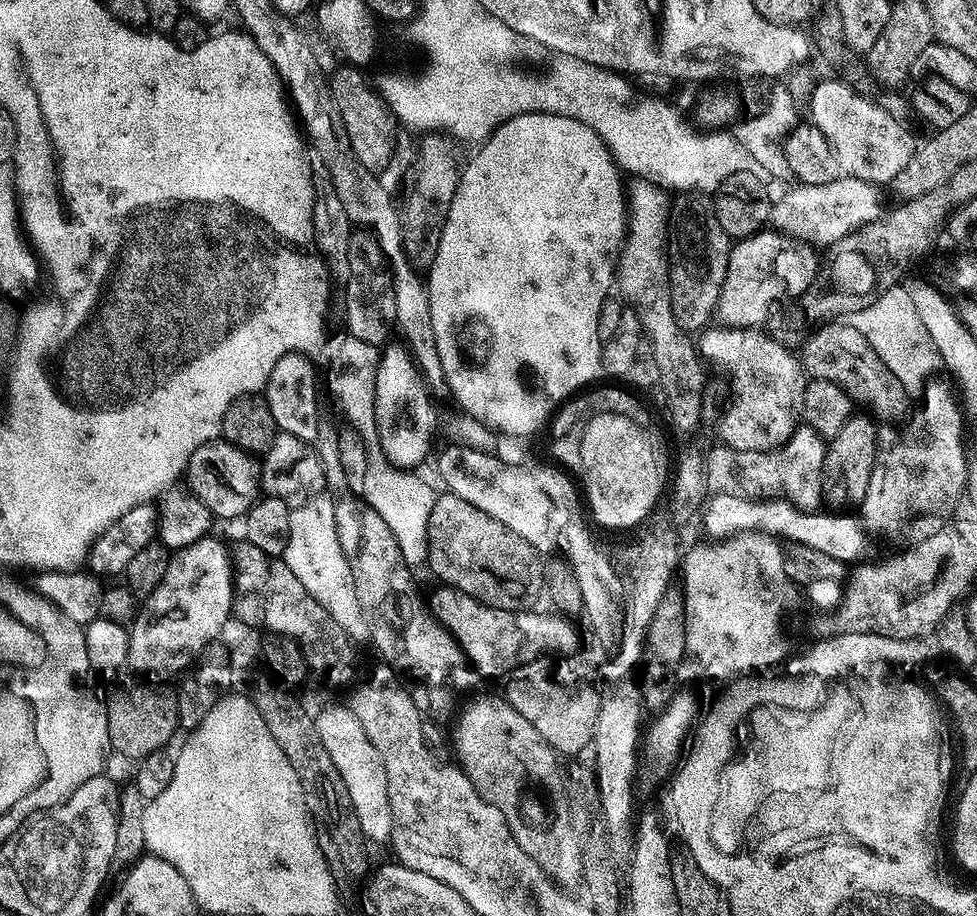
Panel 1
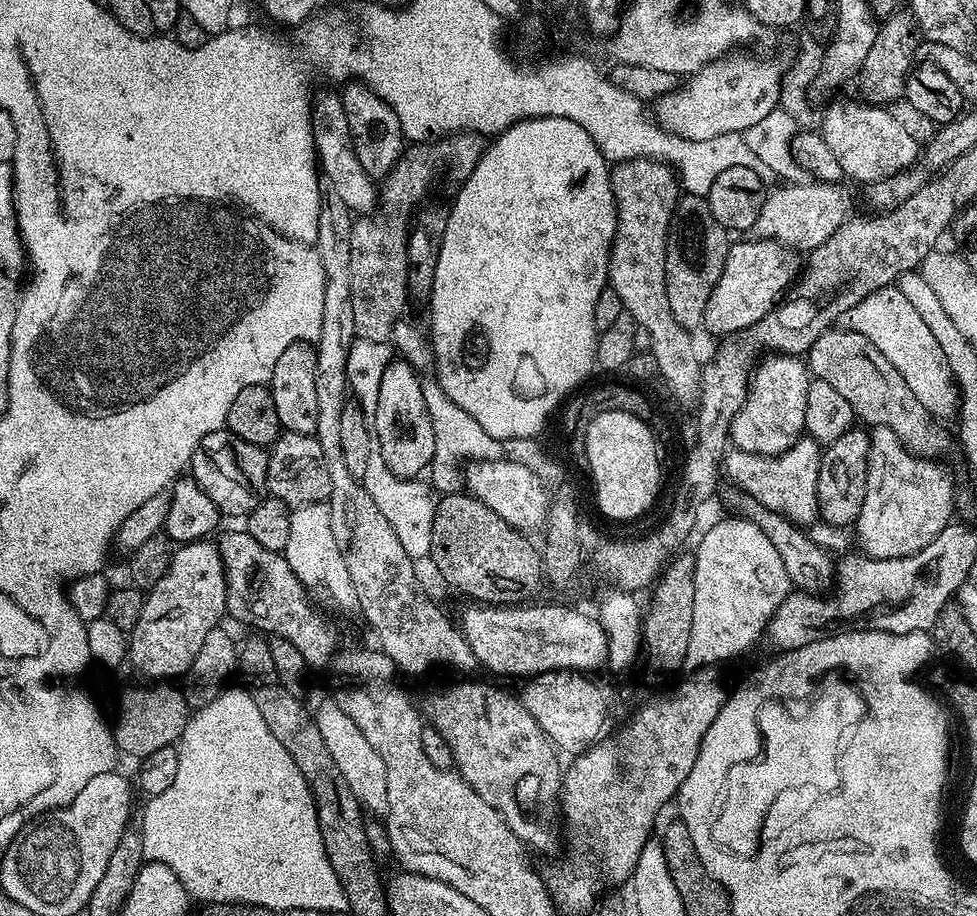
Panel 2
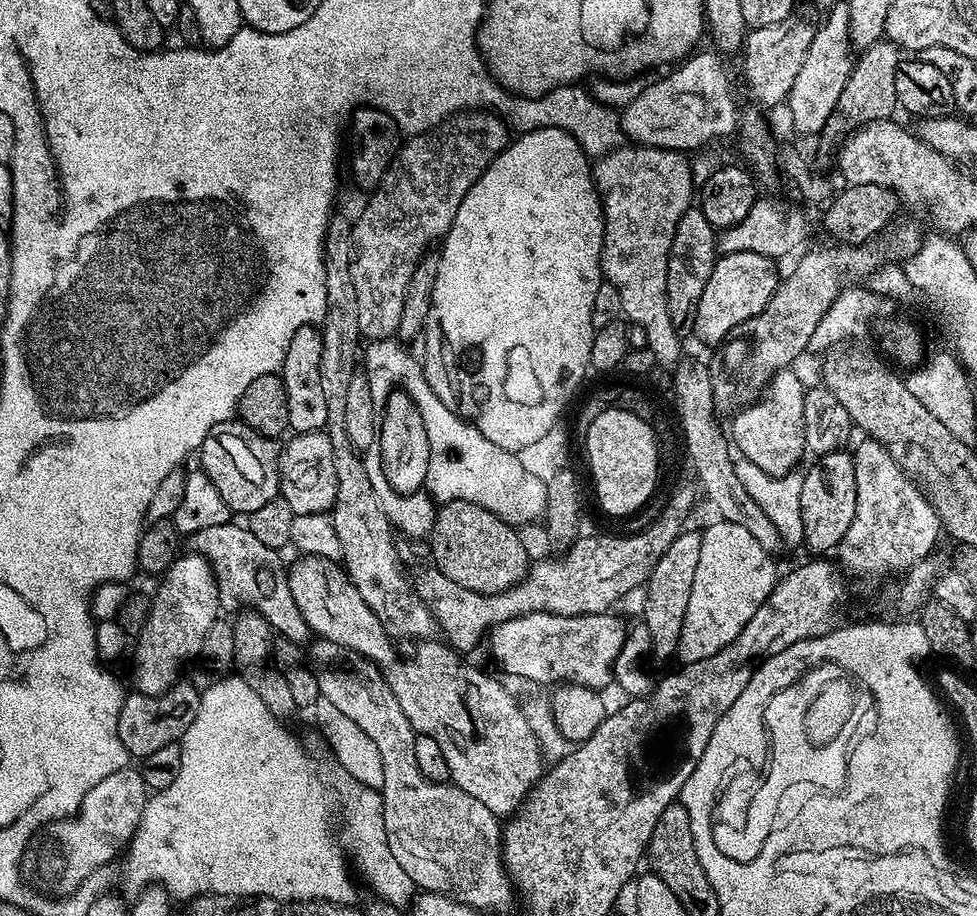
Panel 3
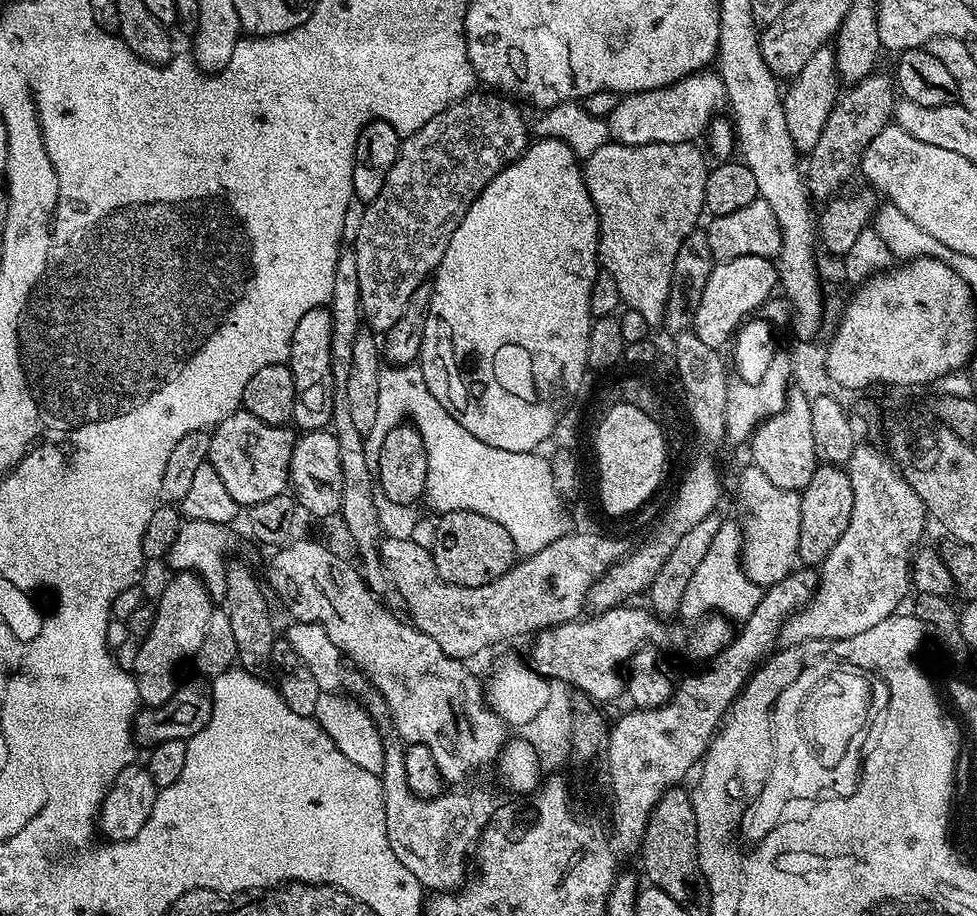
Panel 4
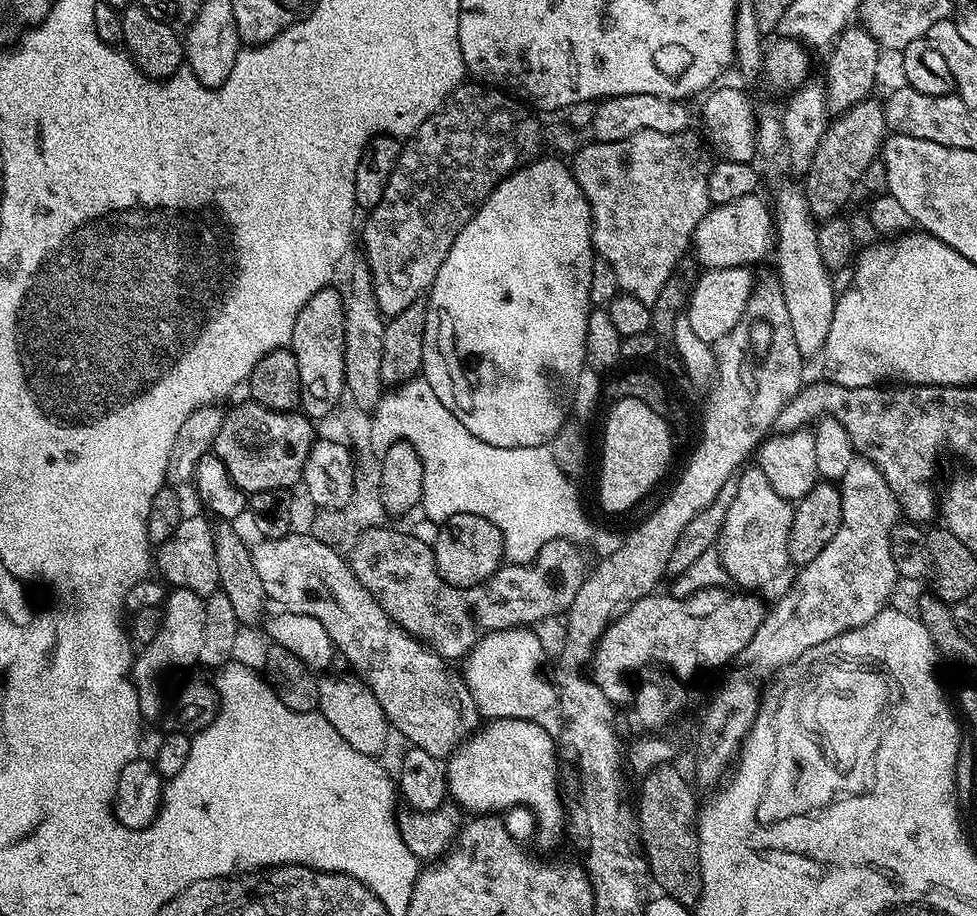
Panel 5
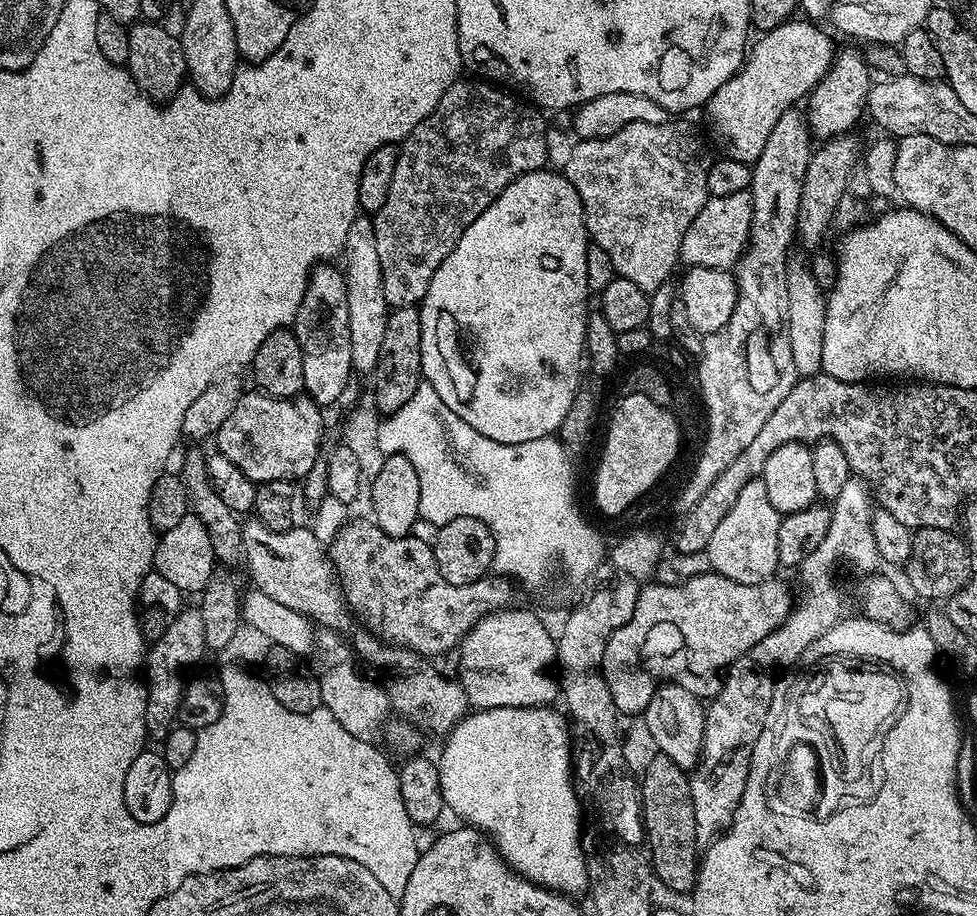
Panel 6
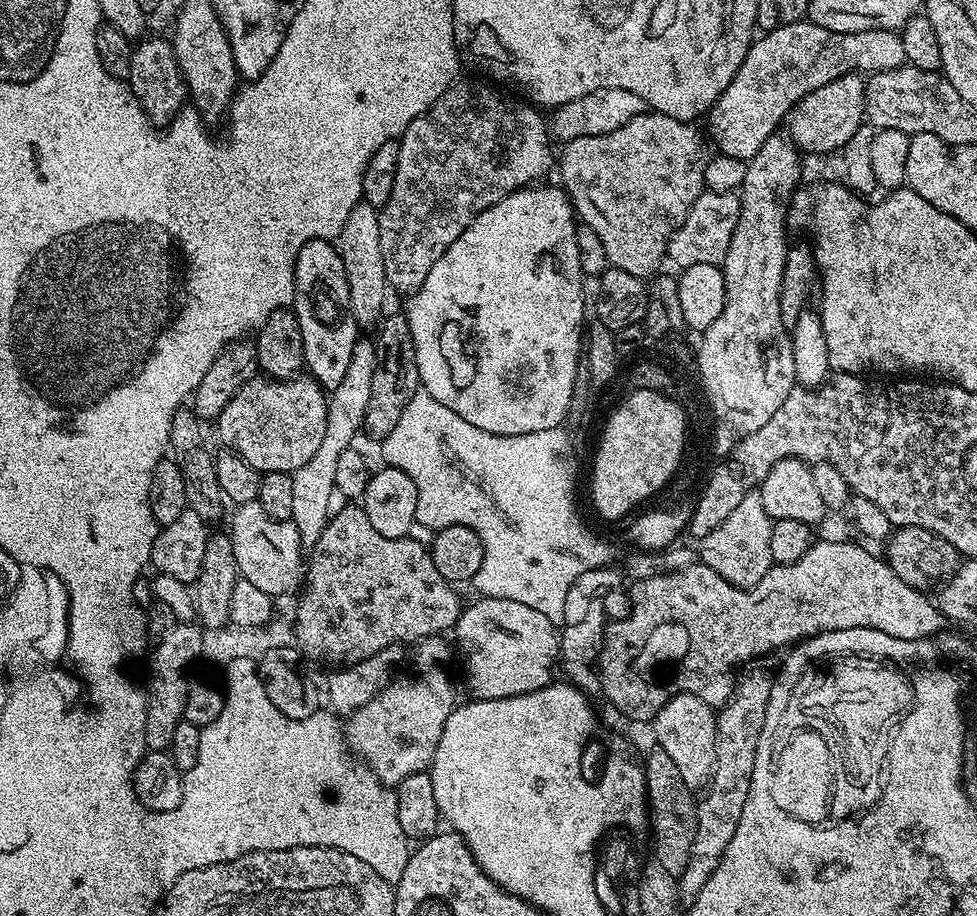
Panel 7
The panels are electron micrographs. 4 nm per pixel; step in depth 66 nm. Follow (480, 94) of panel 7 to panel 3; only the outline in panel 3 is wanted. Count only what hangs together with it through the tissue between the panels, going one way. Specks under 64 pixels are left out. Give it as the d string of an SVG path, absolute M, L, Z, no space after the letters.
M465 110L457 112L455 116L448 117L443 120L437 128L431 132L419 132L417 136L405 139L401 143L399 152L396 153L395 160L386 170L386 174L382 178L380 187L371 193L372 196L368 200L368 205L360 212L360 217L354 220L350 228L350 244L354 249L352 258L352 277L354 278L354 291L358 298L358 330L361 337L365 341L375 342L378 340L386 340L396 336L398 330L398 322L402 322L402 302L406 298L406 286L410 286L410 278L414 274L414 270L418 266L418 262L424 259L428 248L432 243L443 241L447 236L450 226L454 222L454 214L458 214L458 206L462 206L462 198L466 198L466 194L470 190L470 186L474 186L474 182L478 182L478 178L490 166L490 162L501 152L502 149L508 147L510 143L510 128L507 123L495 111L492 110Z

